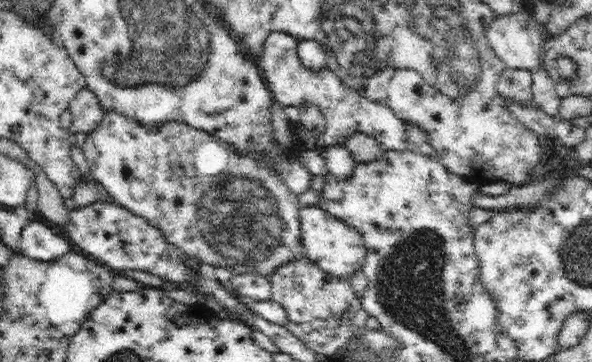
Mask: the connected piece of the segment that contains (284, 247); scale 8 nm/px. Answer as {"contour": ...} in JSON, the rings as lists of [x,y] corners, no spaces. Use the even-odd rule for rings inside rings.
{"contour":[[[106,111],[100,124],[86,135],[83,147],[84,157],[90,167],[91,177],[96,180],[107,192],[109,198],[116,204],[130,209],[130,212],[144,217],[150,225],[154,225],[164,233],[166,241],[176,246],[181,254],[186,254],[189,259],[194,259],[200,264],[210,264],[214,267],[224,267],[233,274],[263,274],[271,275],[280,265],[286,265],[295,260],[306,257],[306,251],[301,241],[299,210],[301,206],[298,196],[290,192],[286,183],[282,182],[278,172],[273,172],[264,163],[254,161],[254,157],[245,155],[240,157],[236,150],[227,143],[223,143],[212,134],[206,134],[203,129],[190,128],[182,122],[168,122],[163,126],[144,126],[140,122],[132,121],[122,114]]]}

